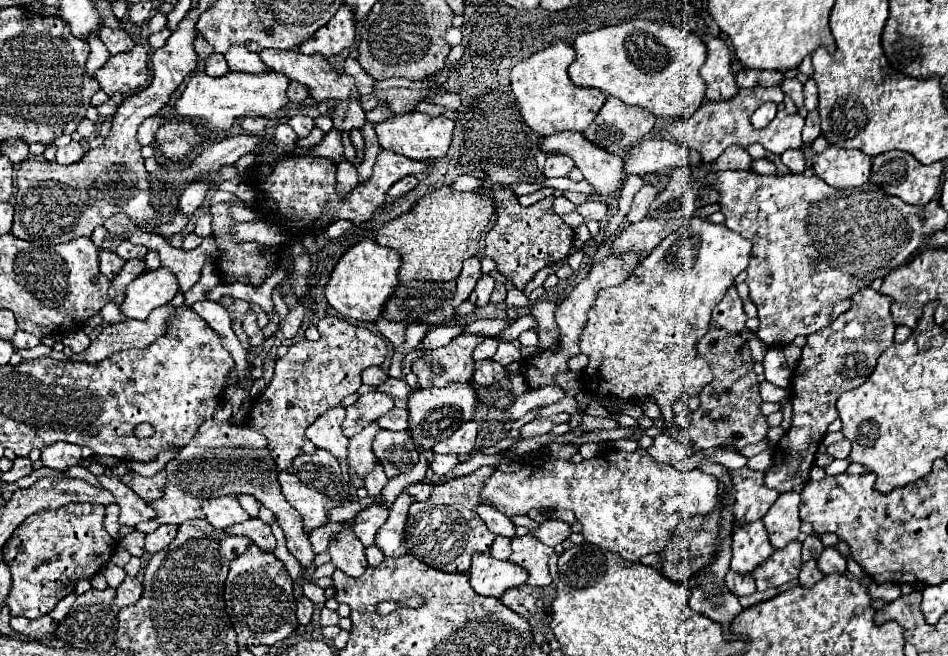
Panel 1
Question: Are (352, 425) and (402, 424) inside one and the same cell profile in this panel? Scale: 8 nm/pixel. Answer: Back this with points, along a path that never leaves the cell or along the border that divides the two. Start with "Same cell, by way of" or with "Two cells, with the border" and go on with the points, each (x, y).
Two cells, with the border (378, 421), (382, 416), (384, 416), (384, 414), (387, 414), (388, 412), (390, 412), (390, 410), (393, 410), (395, 408)

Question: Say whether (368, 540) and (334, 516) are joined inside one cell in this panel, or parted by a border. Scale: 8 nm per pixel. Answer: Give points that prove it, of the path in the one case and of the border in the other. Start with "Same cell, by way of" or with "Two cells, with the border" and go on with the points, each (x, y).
Two cells, with the border (350, 523), (351, 521), (353, 521), (354, 516), (356, 516), (356, 514), (360, 510), (367, 508), (368, 506), (370, 506), (370, 504), (380, 503)

